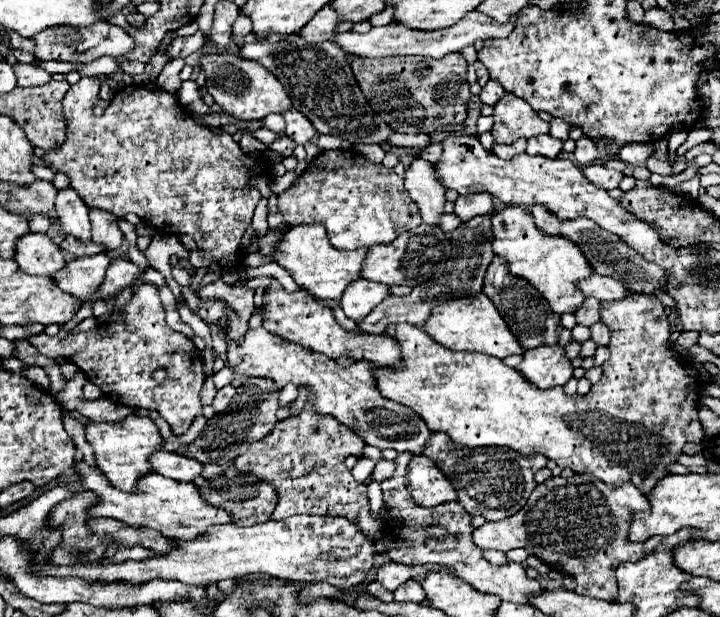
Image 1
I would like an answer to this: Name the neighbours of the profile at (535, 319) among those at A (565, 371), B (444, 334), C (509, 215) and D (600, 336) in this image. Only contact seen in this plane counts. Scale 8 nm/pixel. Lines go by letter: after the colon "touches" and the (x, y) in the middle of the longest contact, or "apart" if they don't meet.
A: touches (541, 346)
B: touches (503, 319)
C: touches (529, 283)
D: apart

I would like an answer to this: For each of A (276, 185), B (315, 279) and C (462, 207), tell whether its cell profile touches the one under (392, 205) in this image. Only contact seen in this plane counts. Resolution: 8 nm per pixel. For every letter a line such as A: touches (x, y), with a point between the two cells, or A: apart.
A: touches (285, 189)
B: touches (328, 237)
C: apart

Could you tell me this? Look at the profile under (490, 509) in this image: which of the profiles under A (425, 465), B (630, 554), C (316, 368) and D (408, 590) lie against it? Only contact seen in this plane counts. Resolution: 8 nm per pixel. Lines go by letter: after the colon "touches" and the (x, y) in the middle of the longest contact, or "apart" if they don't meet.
A: touches (443, 474)
B: touches (516, 511)
C: touches (425, 443)
D: apart

